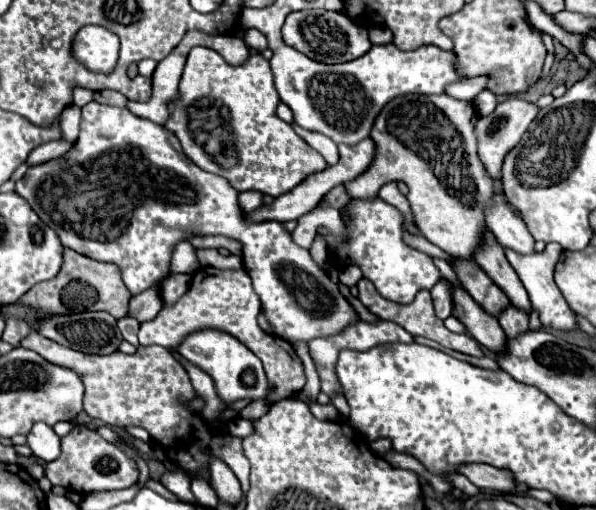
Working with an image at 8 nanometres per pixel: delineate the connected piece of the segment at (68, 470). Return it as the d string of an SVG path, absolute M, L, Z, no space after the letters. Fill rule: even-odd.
M75 424L75 428L61 438L61 456L49 462L45 476L53 486L63 486L79 494L91 494L101 490L123 490L137 482L139 470L137 464L125 456L117 446L103 440L95 430Z

